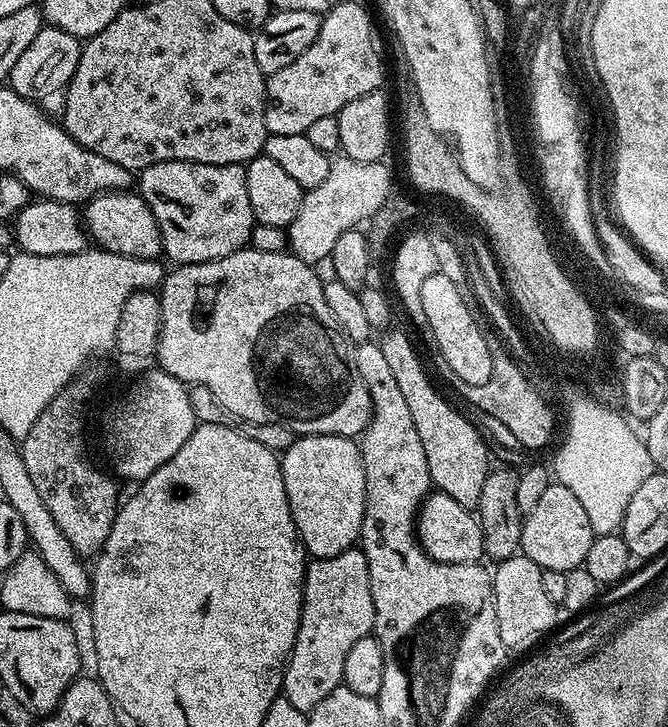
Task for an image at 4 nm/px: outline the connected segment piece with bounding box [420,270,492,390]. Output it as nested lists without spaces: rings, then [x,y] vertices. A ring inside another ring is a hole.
[[[439,270],[430,274],[426,282],[422,282],[422,314],[426,314],[427,331],[432,332],[432,340],[444,359],[444,364],[464,384],[469,384],[472,390],[479,390],[482,382],[486,382],[492,373],[492,359],[486,332],[480,329],[474,313],[468,309],[464,301],[461,285],[450,282],[446,274]]]

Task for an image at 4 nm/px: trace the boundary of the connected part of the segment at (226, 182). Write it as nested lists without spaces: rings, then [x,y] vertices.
[[[185,160],[158,162],[138,173],[138,194],[150,206],[162,234],[163,255],[169,256],[173,265],[197,264],[226,258],[239,248],[249,247],[256,219],[250,210],[250,198],[246,195],[246,174],[239,164],[199,164]]]

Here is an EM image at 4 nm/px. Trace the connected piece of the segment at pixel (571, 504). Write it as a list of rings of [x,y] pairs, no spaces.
[[[552,482],[534,505],[534,510],[523,517],[520,547],[523,555],[532,559],[539,568],[568,573],[583,565],[593,539],[594,533],[590,518],[586,518],[586,509],[578,503],[578,498],[574,498],[571,490],[566,490],[566,486]]]

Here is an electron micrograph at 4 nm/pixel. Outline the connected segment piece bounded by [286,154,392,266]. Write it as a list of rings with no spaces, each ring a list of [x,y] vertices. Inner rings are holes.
[[[343,154],[337,155],[332,160],[330,174],[326,174],[326,178],[321,184],[305,191],[302,206],[298,206],[298,215],[294,218],[294,222],[288,224],[286,244],[292,255],[313,266],[319,265],[319,260],[327,261],[331,257],[334,242],[338,242],[341,234],[371,221],[375,212],[384,203],[388,202],[392,196],[390,195],[392,192],[392,172],[386,165],[387,163],[379,160],[374,162],[354,162],[354,158]]]

